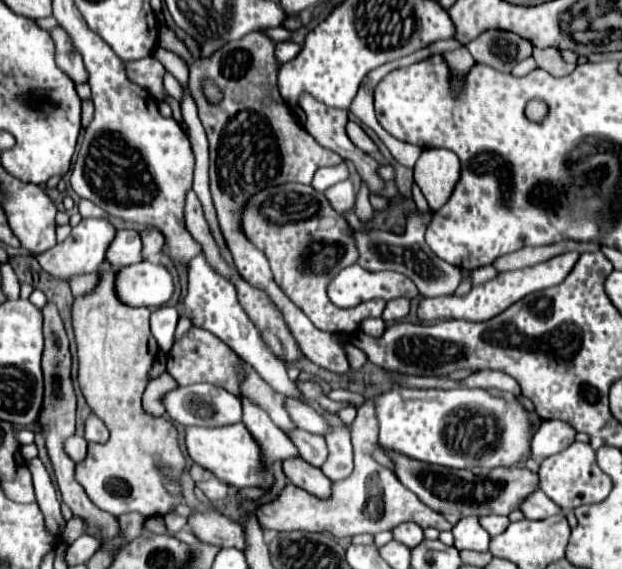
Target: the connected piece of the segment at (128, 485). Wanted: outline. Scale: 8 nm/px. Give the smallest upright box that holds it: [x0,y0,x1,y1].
[72,269,186,517]

